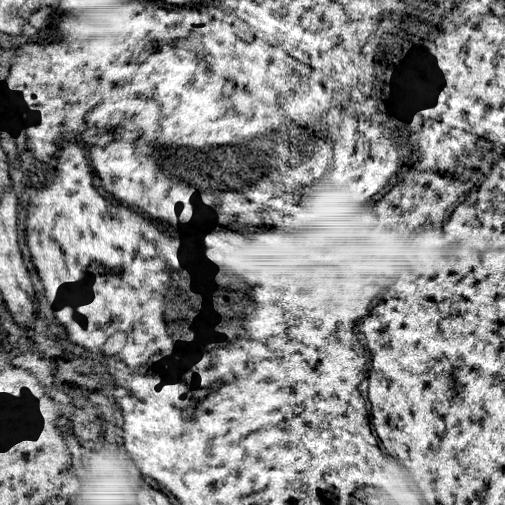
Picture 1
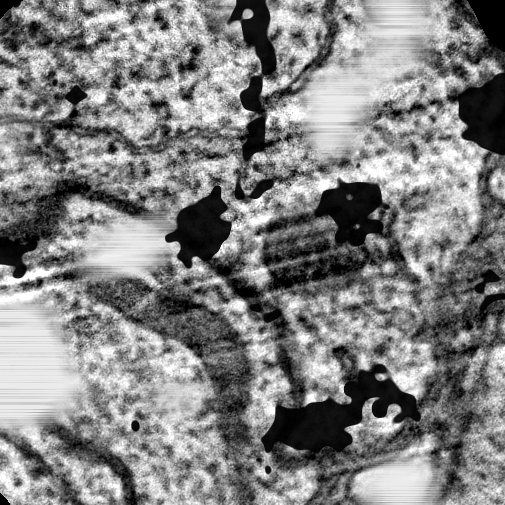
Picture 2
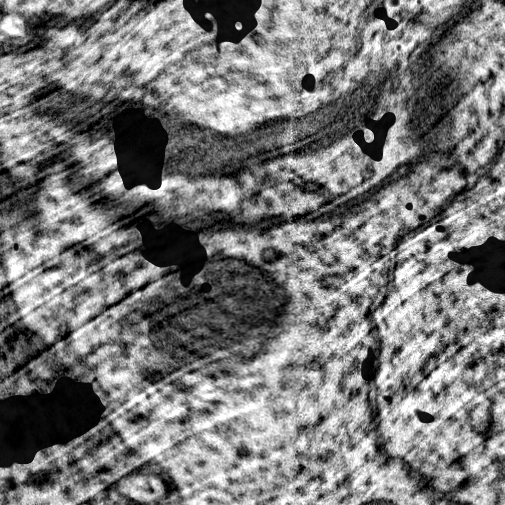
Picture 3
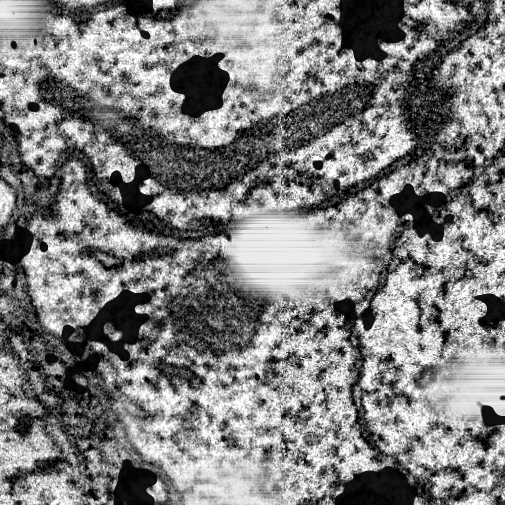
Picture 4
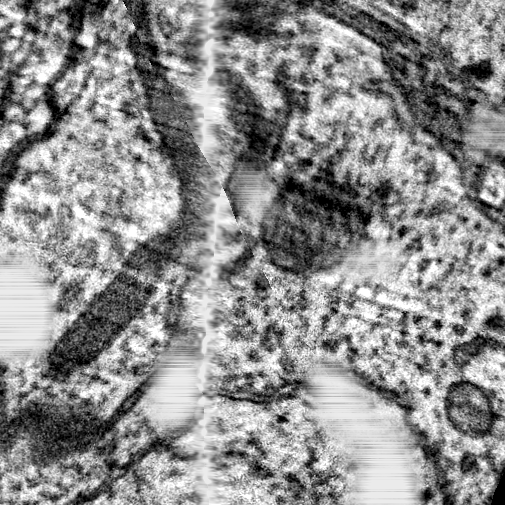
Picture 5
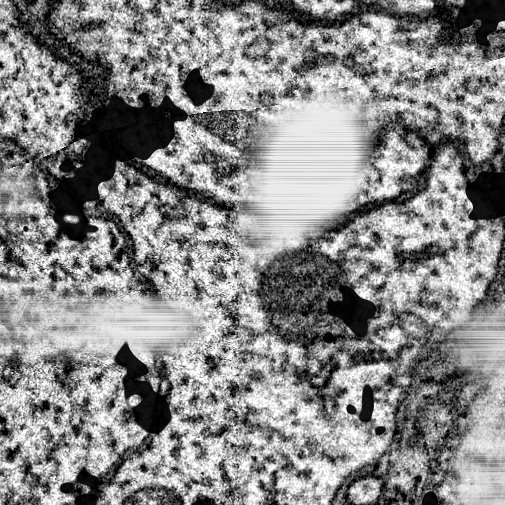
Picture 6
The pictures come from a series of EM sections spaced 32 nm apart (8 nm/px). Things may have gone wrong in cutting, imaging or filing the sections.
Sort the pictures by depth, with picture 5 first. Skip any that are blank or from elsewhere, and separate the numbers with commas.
5, 3, 4, 2, 6, 1

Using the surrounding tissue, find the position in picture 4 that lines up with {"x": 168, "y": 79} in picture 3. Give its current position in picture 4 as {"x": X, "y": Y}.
{"x": 166, "y": 98}

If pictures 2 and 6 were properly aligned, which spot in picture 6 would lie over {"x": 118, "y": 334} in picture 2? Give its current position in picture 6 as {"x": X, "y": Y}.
{"x": 219, "y": 102}

